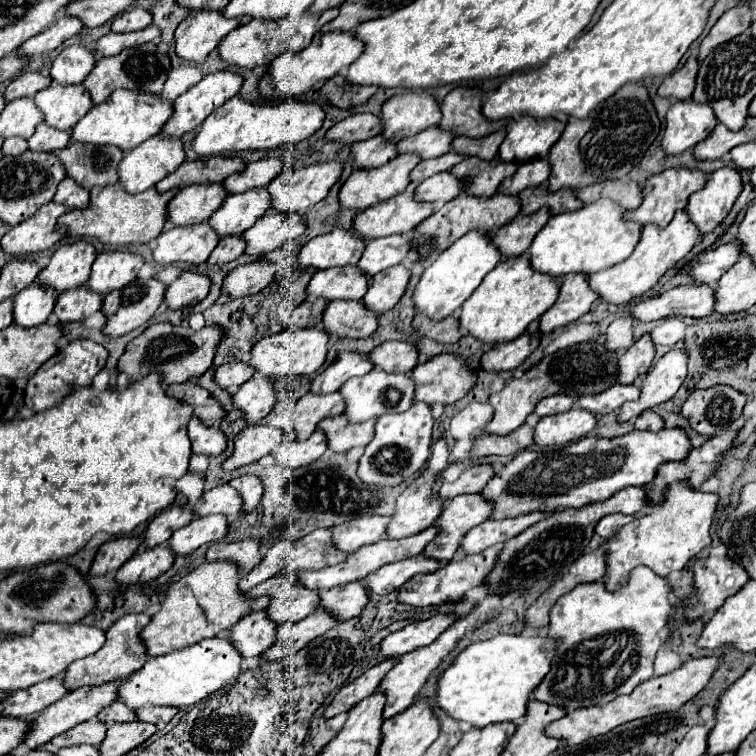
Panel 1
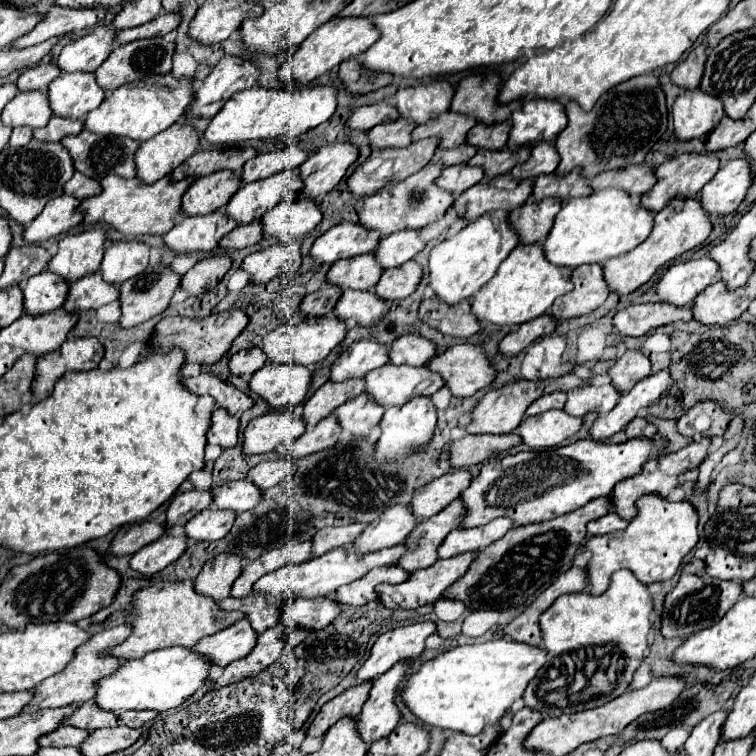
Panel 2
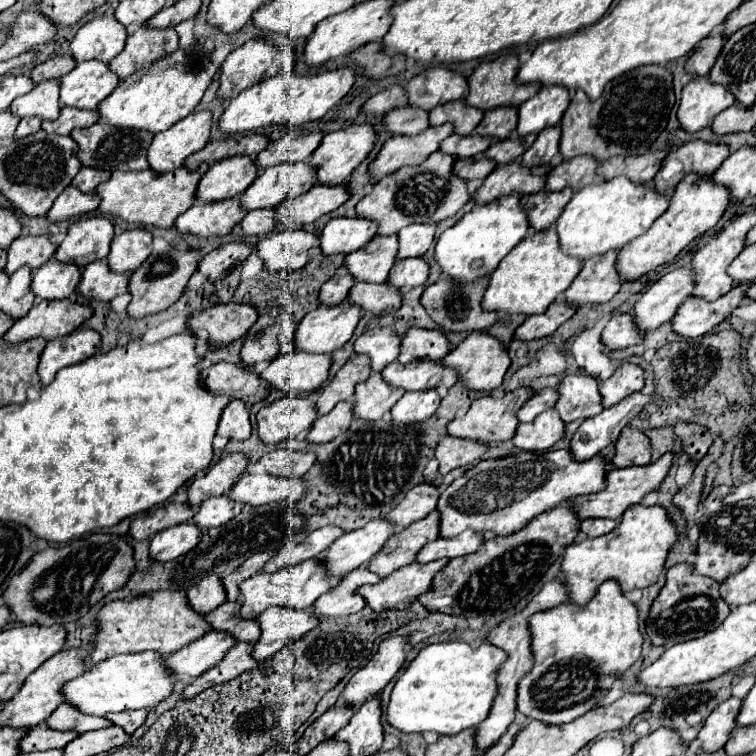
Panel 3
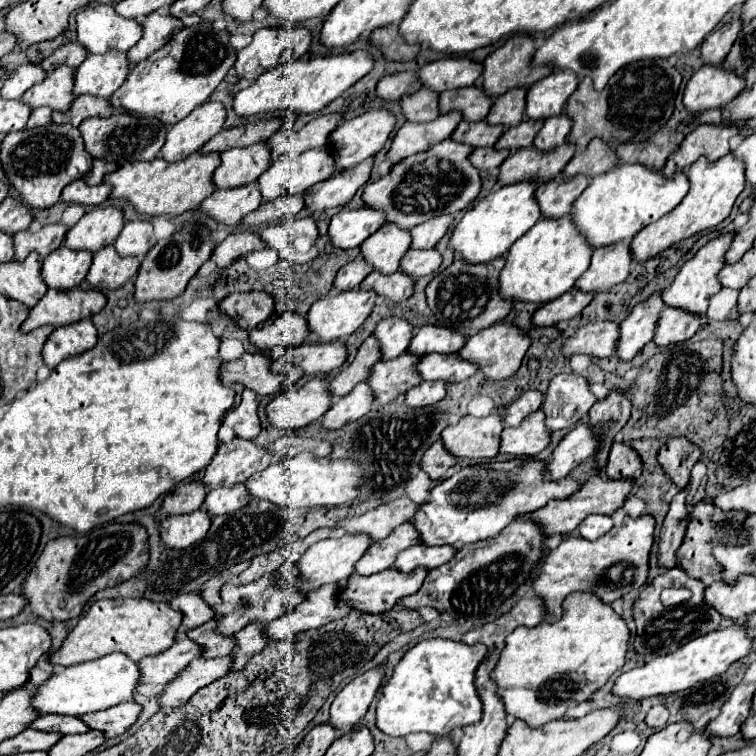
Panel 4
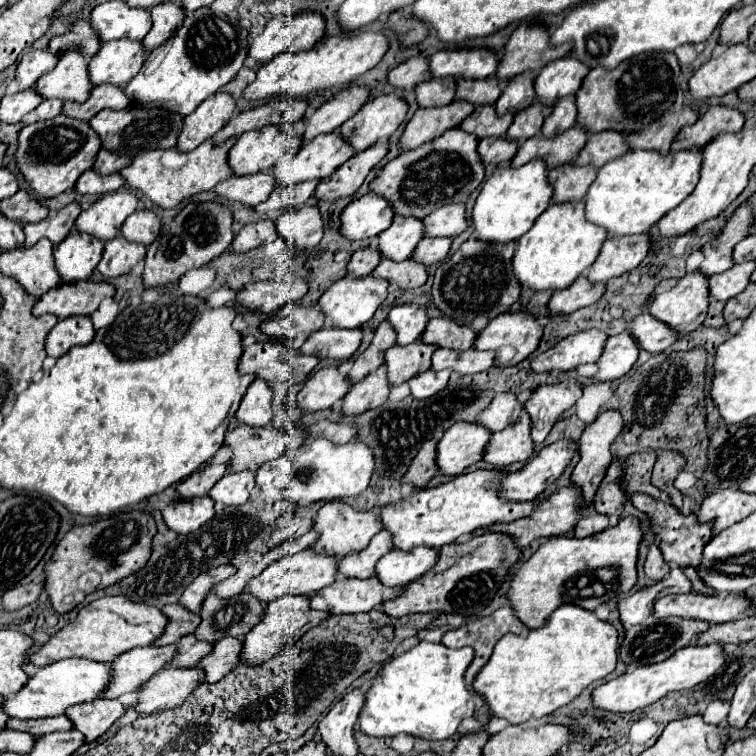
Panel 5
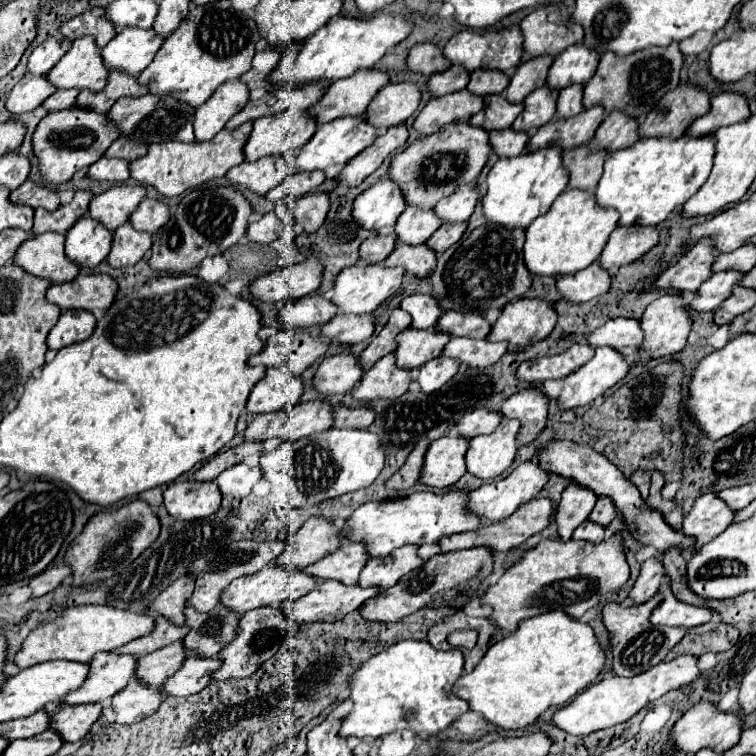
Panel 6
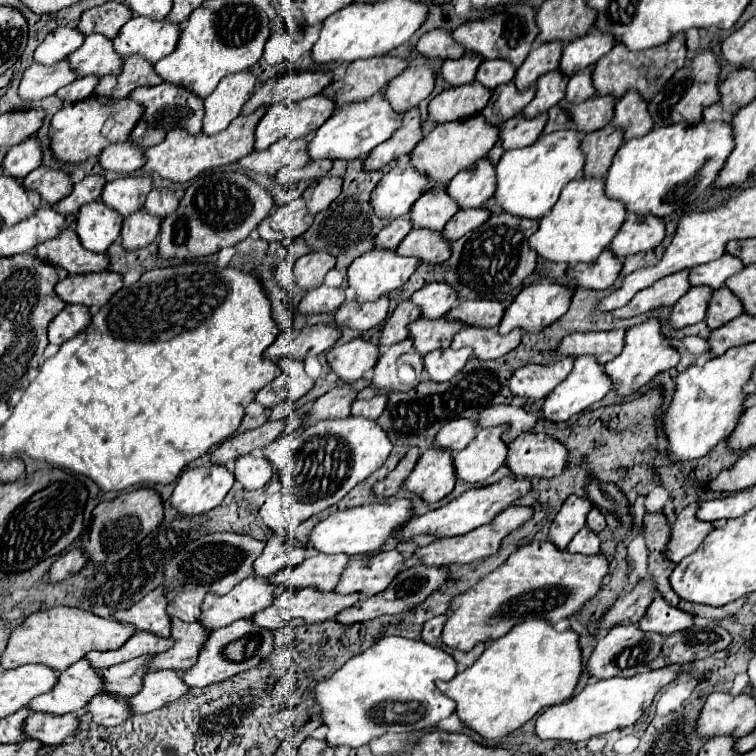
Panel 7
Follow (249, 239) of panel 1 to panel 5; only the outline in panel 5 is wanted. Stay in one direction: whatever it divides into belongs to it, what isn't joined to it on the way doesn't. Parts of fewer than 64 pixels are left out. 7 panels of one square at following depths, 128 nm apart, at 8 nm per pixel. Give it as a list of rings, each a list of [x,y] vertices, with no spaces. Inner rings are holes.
[[[376,142],[370,148],[356,152],[332,176],[318,182],[318,186],[316,186],[318,200],[338,200],[344,196],[352,196],[362,186],[368,172],[386,154],[388,154],[388,142]]]

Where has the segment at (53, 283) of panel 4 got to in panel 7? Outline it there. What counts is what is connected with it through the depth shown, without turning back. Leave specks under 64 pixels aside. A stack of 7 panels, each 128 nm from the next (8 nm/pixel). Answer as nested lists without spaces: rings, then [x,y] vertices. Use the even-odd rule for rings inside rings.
[[[102,200],[84,204],[78,212],[76,234],[86,250],[106,252],[108,246],[120,236],[124,218],[106,206]]]

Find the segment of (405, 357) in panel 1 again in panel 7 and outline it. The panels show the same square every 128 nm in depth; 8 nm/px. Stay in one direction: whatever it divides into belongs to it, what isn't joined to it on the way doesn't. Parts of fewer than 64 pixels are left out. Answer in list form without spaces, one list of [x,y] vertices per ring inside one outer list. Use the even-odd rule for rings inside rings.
[[[466,300],[452,308],[452,312],[448,312],[448,318],[464,320],[466,324],[480,324],[486,328],[498,326],[504,310],[506,306],[498,300]]]

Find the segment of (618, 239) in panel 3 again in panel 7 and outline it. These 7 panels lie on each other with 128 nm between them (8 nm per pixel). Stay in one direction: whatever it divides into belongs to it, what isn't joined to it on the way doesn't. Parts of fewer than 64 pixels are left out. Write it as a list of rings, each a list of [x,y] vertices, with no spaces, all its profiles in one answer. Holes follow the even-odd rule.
[[[678,122],[672,126],[654,128],[646,136],[626,140],[614,156],[606,178],[606,194],[624,202],[628,212],[640,216],[668,216],[696,200],[718,176],[734,150],[734,132],[730,122]]]

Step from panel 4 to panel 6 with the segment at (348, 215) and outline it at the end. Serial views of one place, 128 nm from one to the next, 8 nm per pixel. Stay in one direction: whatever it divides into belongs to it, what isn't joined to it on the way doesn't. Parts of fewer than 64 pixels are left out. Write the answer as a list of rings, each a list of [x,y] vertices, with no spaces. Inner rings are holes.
[[[384,178],[364,190],[354,204],[354,216],[356,222],[362,224],[366,230],[382,230],[392,228],[398,220],[398,216],[406,208],[406,198],[402,196],[400,186]]]

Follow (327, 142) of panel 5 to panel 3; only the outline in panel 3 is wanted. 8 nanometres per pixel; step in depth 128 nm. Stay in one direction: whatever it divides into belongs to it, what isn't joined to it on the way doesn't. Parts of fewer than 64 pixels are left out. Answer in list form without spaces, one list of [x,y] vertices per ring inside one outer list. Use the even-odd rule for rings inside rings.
[[[306,162],[276,164],[266,170],[250,184],[240,196],[246,210],[274,208],[288,198],[296,198],[308,192],[316,184],[316,170]]]

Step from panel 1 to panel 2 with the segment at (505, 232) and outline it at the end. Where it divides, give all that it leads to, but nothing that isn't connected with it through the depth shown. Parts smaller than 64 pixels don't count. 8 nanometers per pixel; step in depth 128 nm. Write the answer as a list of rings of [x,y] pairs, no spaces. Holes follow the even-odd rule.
[[[544,198],[540,202],[530,200],[510,212],[510,224],[518,230],[522,244],[538,242],[548,236],[560,208],[560,198]]]

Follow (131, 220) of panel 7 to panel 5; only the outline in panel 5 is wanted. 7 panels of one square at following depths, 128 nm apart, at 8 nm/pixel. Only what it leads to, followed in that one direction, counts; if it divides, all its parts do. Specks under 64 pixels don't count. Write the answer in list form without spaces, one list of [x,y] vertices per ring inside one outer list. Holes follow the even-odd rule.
[[[118,234],[114,240],[106,242],[104,256],[98,264],[98,270],[104,278],[116,278],[122,274],[128,274],[142,258],[146,256],[146,246],[140,242],[126,242],[122,234]]]

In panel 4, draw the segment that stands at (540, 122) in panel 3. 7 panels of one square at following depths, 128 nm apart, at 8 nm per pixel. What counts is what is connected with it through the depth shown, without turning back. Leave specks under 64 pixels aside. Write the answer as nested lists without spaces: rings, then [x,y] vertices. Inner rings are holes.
[[[556,70],[532,84],[526,98],[526,118],[546,120],[548,116],[560,114],[566,100],[578,88],[578,82],[580,78],[572,70]]]

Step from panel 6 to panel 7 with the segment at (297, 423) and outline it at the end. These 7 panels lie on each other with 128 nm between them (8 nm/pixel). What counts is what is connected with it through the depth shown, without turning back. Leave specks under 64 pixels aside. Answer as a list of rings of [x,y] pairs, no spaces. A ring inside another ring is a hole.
[[[350,384],[336,386],[334,390],[314,400],[312,408],[306,412],[308,424],[316,420],[328,420],[328,418],[346,418],[350,414],[350,408],[356,396],[358,396],[358,390],[354,390]]]

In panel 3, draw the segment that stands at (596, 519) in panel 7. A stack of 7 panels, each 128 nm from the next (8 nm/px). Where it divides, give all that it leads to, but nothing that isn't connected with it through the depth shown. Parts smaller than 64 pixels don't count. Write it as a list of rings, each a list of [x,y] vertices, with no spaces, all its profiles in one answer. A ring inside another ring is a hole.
[[[626,426],[620,438],[616,440],[612,468],[646,466],[648,462],[650,462],[650,440],[642,432],[636,432],[634,428]]]

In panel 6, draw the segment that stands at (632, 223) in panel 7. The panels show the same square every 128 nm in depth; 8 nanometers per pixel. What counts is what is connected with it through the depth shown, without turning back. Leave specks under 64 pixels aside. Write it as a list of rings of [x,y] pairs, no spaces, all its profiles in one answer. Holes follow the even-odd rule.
[[[618,226],[612,234],[608,244],[602,250],[600,266],[602,268],[620,268],[624,264],[632,264],[642,254],[658,244],[658,230],[654,226],[648,228],[622,228]]]

